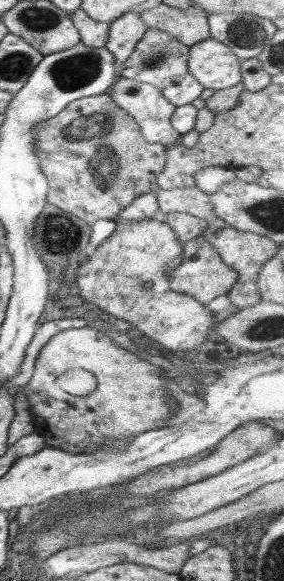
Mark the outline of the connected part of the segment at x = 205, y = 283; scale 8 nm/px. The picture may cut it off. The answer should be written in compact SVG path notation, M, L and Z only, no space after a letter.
M199 236L194 240L182 243L183 261L170 274L172 290L178 296L186 294L194 305L203 306L216 299L218 295L227 295L230 288L236 283L238 273L225 265L216 253L216 249L208 244L204 237Z

